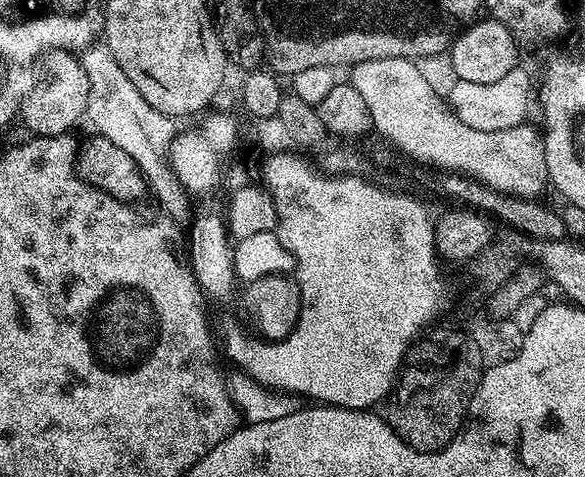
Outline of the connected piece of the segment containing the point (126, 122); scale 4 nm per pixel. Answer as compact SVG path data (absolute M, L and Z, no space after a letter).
M88 45L78 55L82 69L86 69L86 77L90 81L87 122L92 122L92 131L97 136L108 138L134 159L144 175L151 198L160 202L161 209L168 213L167 218L173 224L191 224L194 216L192 217L192 203L188 200L190 192L180 183L169 158L172 140L178 131L178 127L172 124L175 123L173 116L154 109L154 105L150 105L150 101L146 101L146 97L142 97L138 89L134 89L134 81L130 81L130 77L122 73L122 65L114 61L108 46L99 46Z

